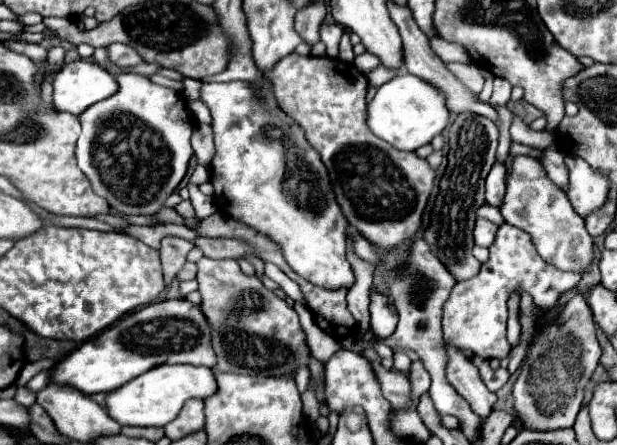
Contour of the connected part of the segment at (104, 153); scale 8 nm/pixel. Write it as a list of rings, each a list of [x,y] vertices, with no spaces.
[[[126,73],[116,77],[120,89],[106,101],[96,103],[80,115],[82,133],[76,143],[76,159],[82,173],[92,183],[92,189],[104,197],[112,209],[124,215],[154,215],[164,207],[164,201],[174,193],[182,177],[186,175],[188,161],[192,157],[190,135],[192,115],[184,107],[184,99],[168,87],[152,83],[148,77]]]

